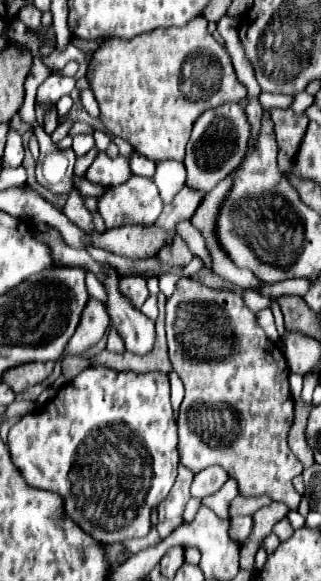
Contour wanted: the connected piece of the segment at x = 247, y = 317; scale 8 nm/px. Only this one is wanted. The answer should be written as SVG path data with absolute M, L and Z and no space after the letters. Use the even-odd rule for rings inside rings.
M183 278L166 303L165 310L169 360L185 386L185 398L179 412L181 464L193 472L201 472L207 466L217 464L237 482L241 496L269 496L295 510L301 496L293 488L291 480L303 472L303 466L287 444L287 432L293 420L293 398L289 392L289 368L283 352L257 326L255 314L243 304L243 300L229 290L211 290L195 280ZM223 408L231 408L243 416L239 418L239 434L205 434L203 424L207 422L207 414L211 416L213 410Z

